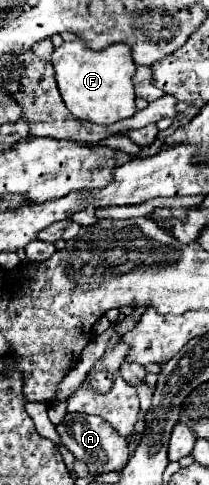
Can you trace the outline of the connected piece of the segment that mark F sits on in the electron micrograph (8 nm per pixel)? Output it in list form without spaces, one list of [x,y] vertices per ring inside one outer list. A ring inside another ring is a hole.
[[[75,39],[63,43],[53,51],[51,59],[55,67],[55,79],[67,109],[83,121],[97,125],[111,125],[127,119],[135,113],[135,93],[131,77],[135,73],[135,61],[129,45],[109,45],[107,49],[93,51],[85,41]]]

